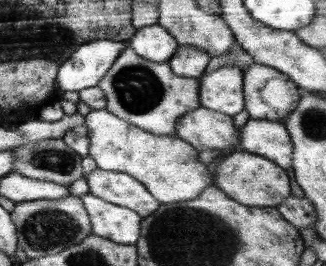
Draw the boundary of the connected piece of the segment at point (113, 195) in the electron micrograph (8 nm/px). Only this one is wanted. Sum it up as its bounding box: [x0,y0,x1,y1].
[86,168,161,218]

